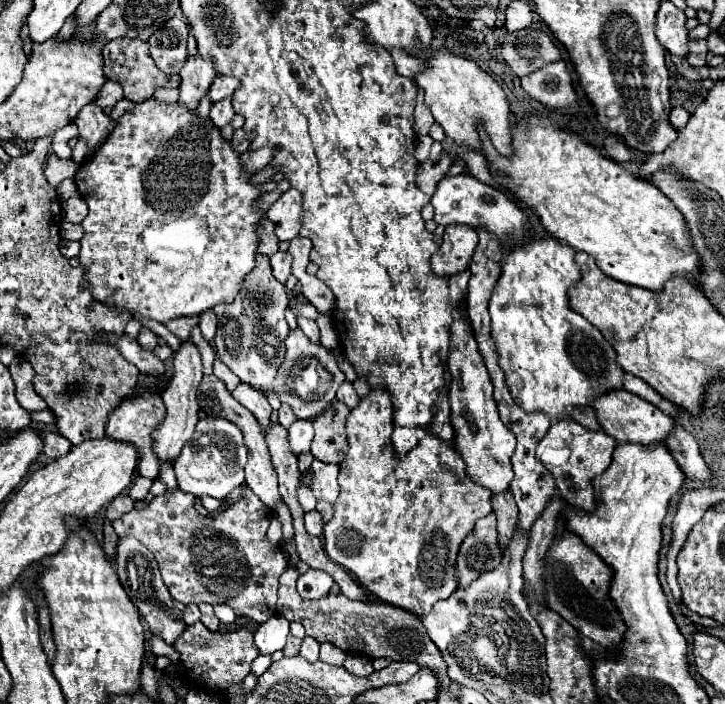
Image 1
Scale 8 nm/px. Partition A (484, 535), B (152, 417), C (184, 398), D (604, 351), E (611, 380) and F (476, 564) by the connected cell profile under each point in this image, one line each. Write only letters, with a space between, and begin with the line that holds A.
A F
B
C
D E

